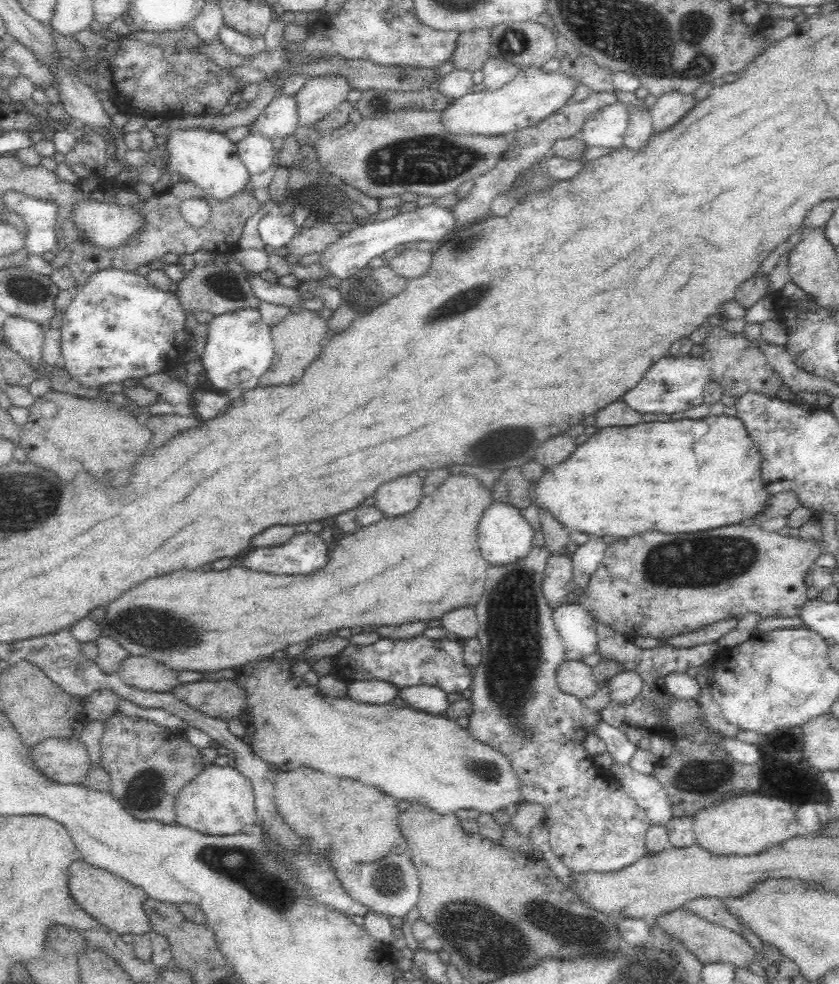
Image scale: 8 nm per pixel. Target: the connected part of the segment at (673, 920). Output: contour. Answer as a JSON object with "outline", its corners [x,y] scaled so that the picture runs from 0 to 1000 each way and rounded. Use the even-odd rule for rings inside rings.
{"outline":[[[813,924],[791,928],[781,933],[781,935],[784,942],[788,942],[788,945],[795,949],[794,953],[797,951],[806,953],[836,980],[858,978],[887,984],[892,980],[896,980],[896,978],[902,978],[899,962],[884,951],[881,951],[872,944],[865,943],[863,940],[849,939]]]}

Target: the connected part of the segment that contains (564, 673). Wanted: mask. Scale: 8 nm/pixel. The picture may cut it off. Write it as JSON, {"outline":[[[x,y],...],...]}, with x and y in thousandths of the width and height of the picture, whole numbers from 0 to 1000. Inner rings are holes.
{"outline":[[[673,670],[663,679],[663,694],[673,705],[691,711],[707,707],[716,698],[707,688],[704,678],[695,671]]]}

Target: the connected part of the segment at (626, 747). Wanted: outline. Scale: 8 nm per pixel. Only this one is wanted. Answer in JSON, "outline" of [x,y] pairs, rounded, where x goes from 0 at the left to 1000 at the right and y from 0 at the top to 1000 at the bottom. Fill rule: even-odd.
{"outline":[[[714,730],[710,736],[708,736],[708,744],[722,755],[725,765],[727,765],[731,774],[746,776],[763,760],[762,756],[749,751],[747,744],[741,744],[740,740],[720,735],[718,730]]]}

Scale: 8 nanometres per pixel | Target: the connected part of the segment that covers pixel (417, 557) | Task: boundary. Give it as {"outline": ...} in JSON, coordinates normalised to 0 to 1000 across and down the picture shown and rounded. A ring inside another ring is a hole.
{"outline":[[[539,483],[524,495],[514,497],[508,501],[498,511],[495,517],[480,523],[459,523],[455,528],[427,538],[424,541],[412,543],[410,547],[396,549],[391,563],[391,571],[386,573],[386,577],[372,581],[372,583],[358,583],[358,585],[327,585],[319,581],[303,581],[299,577],[293,577],[284,573],[284,575],[274,575],[267,579],[255,579],[250,581],[234,581],[234,579],[212,579],[198,585],[188,585],[188,587],[179,587],[172,589],[172,593],[164,593],[162,598],[155,598],[153,602],[148,602],[148,606],[143,606],[141,610],[136,610],[128,617],[126,626],[119,633],[120,642],[126,642],[129,646],[136,646],[144,655],[154,663],[155,666],[178,667],[188,673],[198,676],[207,682],[229,681],[236,683],[254,683],[257,681],[267,681],[271,679],[280,679],[286,675],[293,675],[298,671],[305,671],[310,667],[319,667],[329,661],[338,661],[343,657],[355,652],[374,651],[386,647],[393,641],[403,638],[431,638],[434,635],[440,637],[465,636],[470,634],[482,634],[482,632],[491,632],[491,630],[511,631],[515,629],[524,630],[536,621],[542,621],[548,617],[565,617],[578,602],[578,589],[580,585],[580,569],[574,565],[571,551],[569,550],[569,535],[572,530],[572,524],[577,520],[577,516],[582,514],[582,510],[588,508],[585,499],[574,494],[572,490],[563,484]],[[188,620],[203,620],[207,624],[212,624],[217,630],[226,632],[231,638],[226,638],[224,634],[217,638],[212,636],[212,630],[203,628],[195,622]]]}

